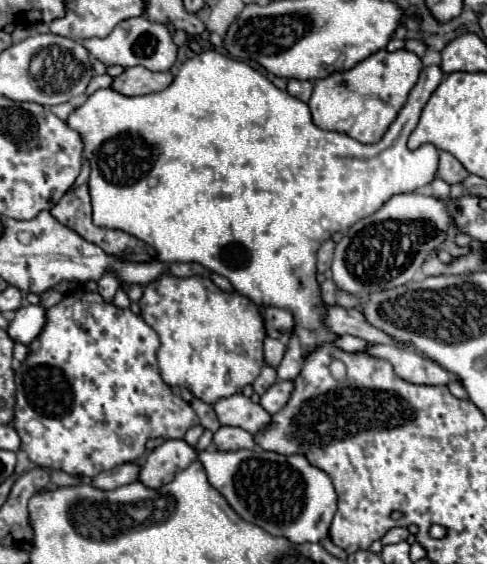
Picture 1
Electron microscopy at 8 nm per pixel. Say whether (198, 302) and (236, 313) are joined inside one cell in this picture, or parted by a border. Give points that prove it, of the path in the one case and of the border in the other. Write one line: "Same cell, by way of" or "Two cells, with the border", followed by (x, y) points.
Same cell, by way of (208, 316)

